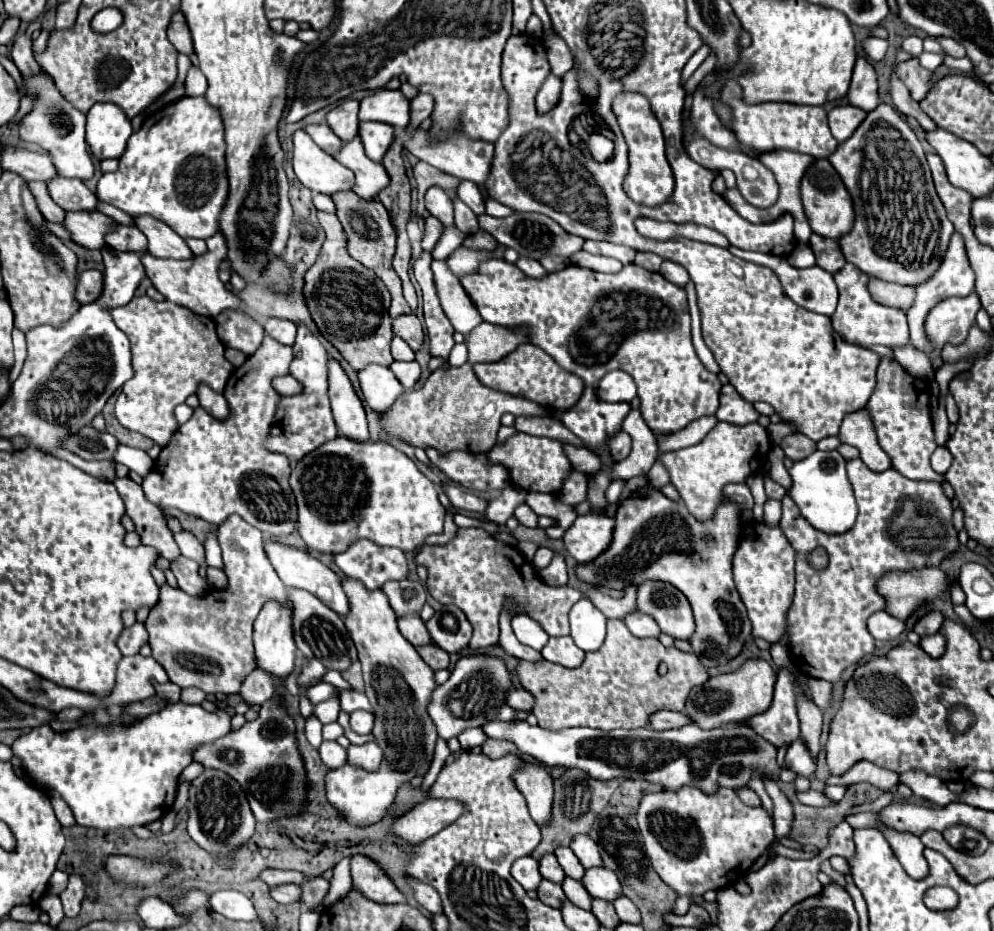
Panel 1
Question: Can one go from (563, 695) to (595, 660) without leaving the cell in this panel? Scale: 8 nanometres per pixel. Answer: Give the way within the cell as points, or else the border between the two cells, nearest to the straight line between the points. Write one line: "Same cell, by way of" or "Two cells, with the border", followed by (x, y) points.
Same cell, by way of (563, 692)

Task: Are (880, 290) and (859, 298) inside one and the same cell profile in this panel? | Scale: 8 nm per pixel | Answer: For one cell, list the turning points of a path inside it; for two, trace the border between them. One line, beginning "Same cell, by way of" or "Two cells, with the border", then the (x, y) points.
Two cells, with the border (869, 277), (867, 288), (874, 301), (885, 306), (903, 309), (907, 312)

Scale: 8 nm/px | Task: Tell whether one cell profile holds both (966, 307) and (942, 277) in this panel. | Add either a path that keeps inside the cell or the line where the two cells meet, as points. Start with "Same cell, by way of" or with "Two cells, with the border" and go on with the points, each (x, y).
Two cells, with the border (929, 354), (931, 353), (931, 345), (924, 333), (924, 321), (930, 309), (933, 309), (940, 301), (945, 301), (950, 297), (967, 297), (974, 292)

